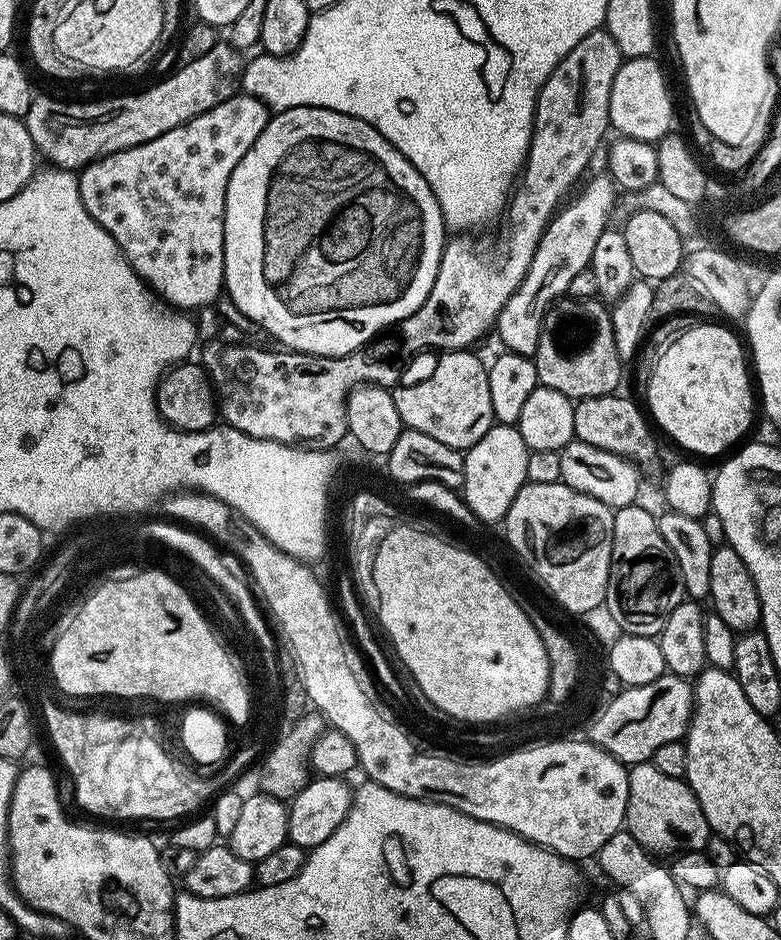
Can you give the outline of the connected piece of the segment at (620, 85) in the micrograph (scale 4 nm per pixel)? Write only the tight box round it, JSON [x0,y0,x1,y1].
[608,56,673,142]

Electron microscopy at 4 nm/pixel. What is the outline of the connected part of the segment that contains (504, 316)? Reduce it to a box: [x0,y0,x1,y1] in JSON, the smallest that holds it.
[494,176,618,357]

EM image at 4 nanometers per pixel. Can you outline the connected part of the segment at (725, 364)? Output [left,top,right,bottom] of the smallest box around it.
[646,322,754,457]

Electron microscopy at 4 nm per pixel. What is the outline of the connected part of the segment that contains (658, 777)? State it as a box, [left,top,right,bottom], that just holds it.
[624,762,710,854]

